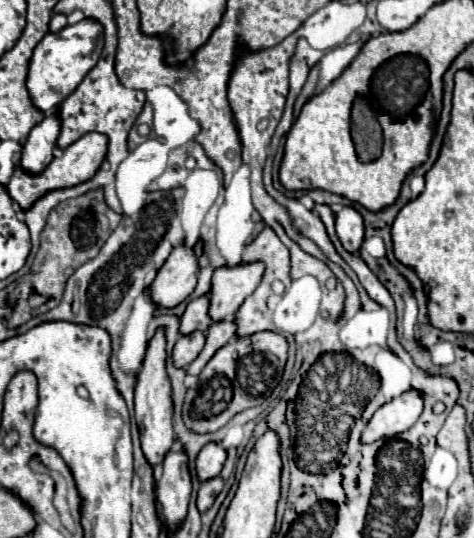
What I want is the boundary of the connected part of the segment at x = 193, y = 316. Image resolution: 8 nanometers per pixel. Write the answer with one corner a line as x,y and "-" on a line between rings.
200,296
196,300
192,300
186,308
186,312
180,316
180,334
190,334
194,330
208,330
208,326
212,324
212,318
208,314
210,310
210,298
208,296

